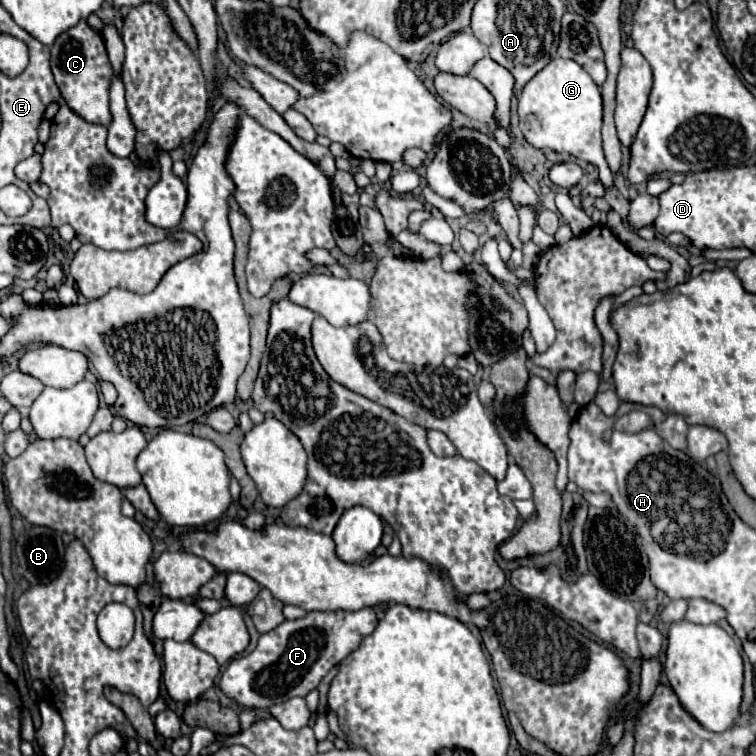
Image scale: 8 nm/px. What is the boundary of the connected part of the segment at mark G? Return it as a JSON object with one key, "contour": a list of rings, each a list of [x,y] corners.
{"contour":[[[552,58],[544,70],[540,70],[518,96],[520,130],[534,148],[548,148],[554,152],[566,152],[580,162],[590,162],[600,170],[600,182],[612,186],[612,172],[602,150],[602,96],[600,88],[588,76],[588,72],[574,60]]]}

